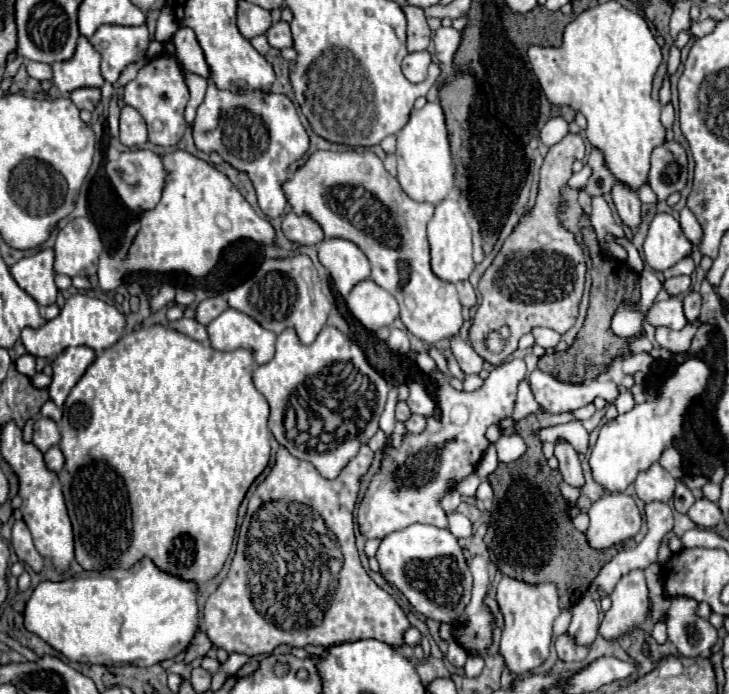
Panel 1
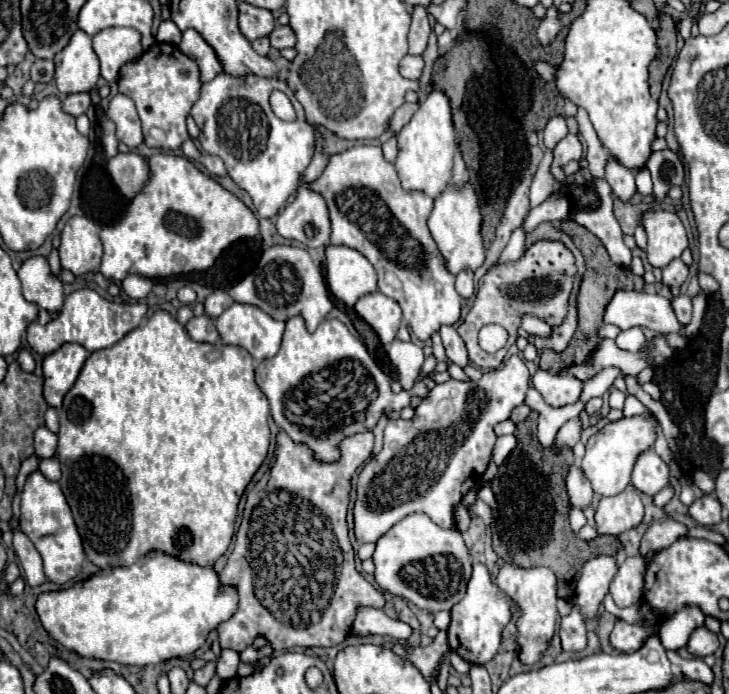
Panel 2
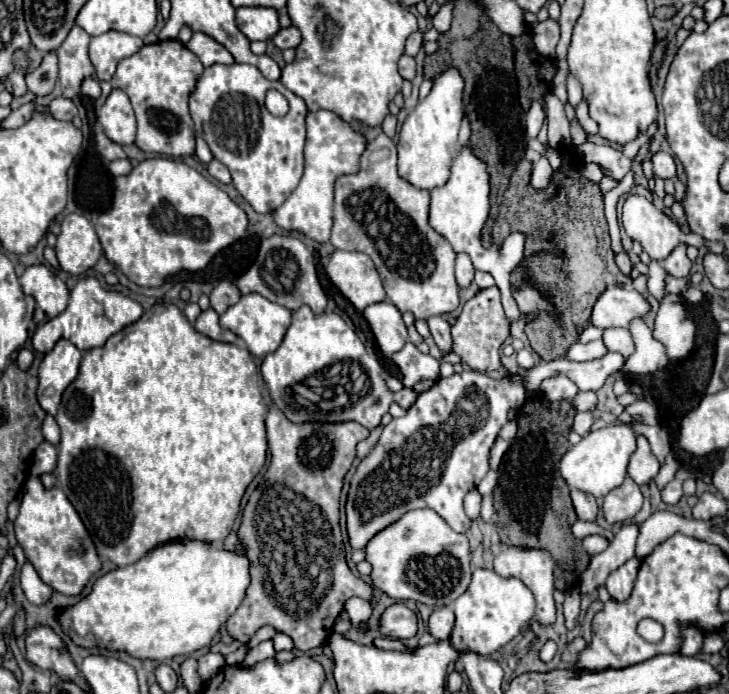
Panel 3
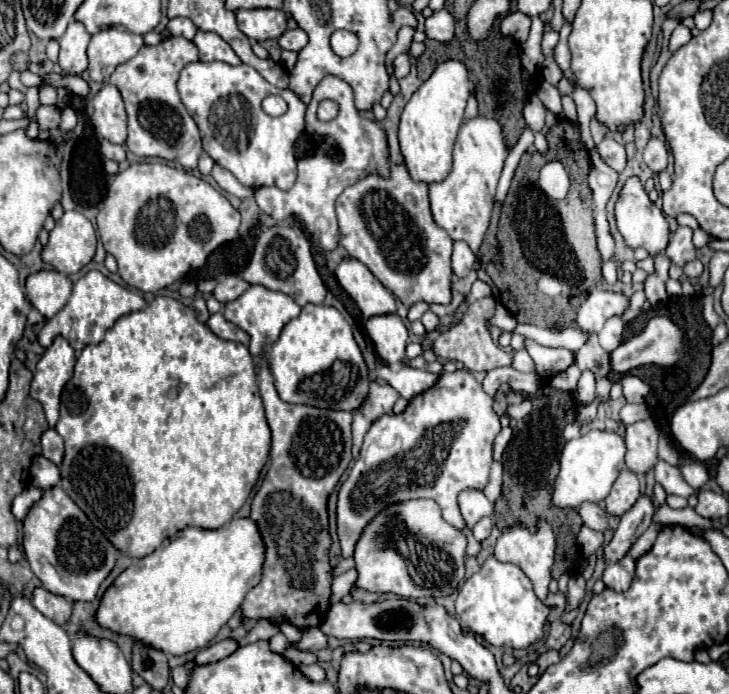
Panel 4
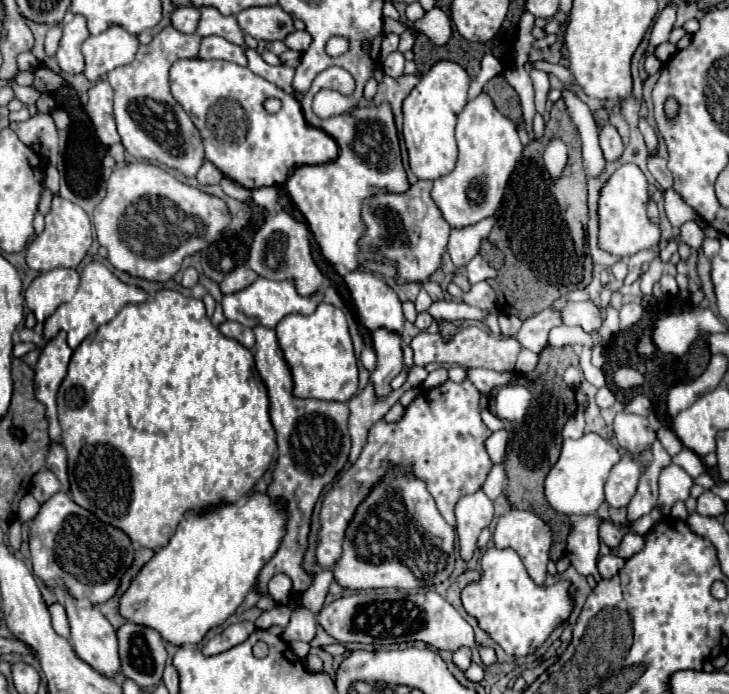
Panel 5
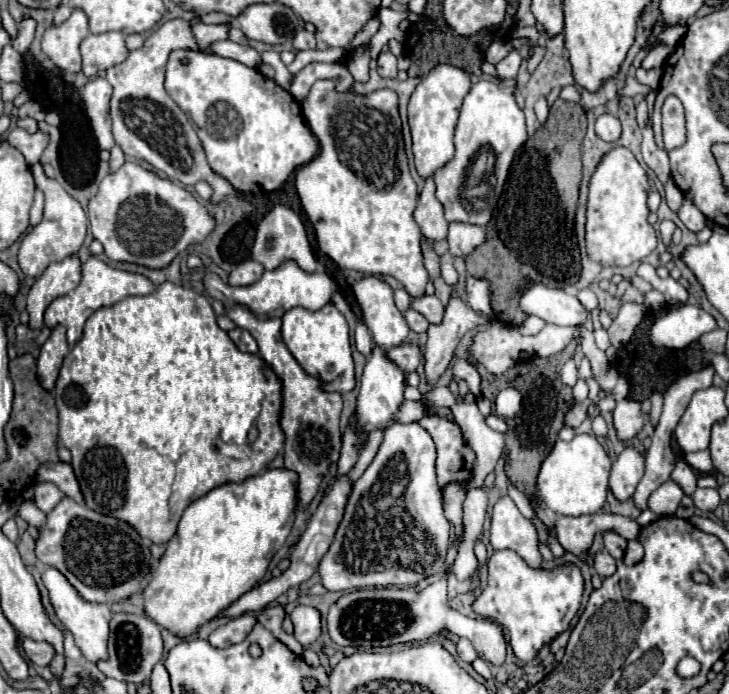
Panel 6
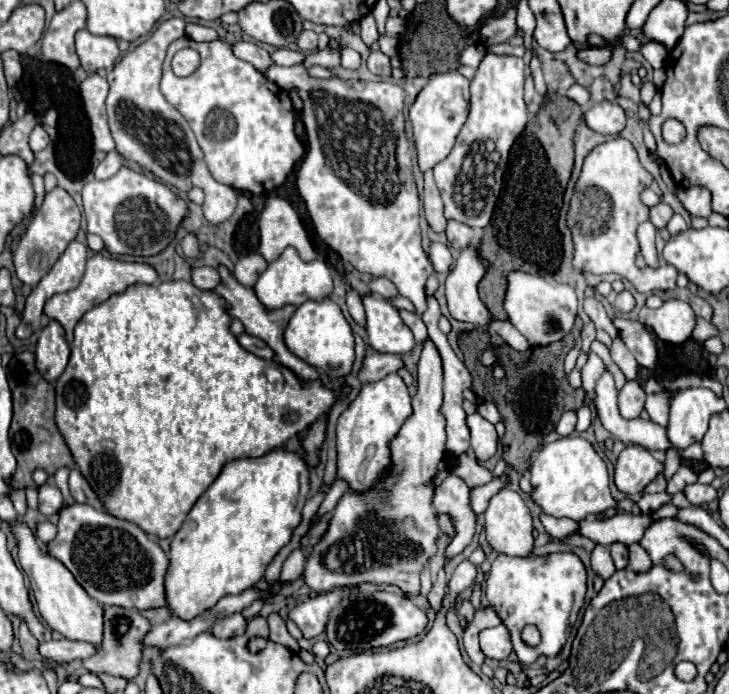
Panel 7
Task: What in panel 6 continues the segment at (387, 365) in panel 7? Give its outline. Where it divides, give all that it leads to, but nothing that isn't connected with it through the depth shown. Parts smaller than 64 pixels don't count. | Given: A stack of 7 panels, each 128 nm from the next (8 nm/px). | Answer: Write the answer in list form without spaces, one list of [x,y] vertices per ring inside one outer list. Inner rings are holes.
[[[402,344],[400,348],[390,348],[386,350],[386,358],[404,372],[414,372],[422,362],[420,348],[414,344]]]

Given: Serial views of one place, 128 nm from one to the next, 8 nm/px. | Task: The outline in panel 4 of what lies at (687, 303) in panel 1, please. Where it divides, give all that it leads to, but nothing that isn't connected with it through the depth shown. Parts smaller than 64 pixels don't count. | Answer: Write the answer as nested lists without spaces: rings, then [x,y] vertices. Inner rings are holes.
[[[654,316],[638,336],[626,340],[612,352],[610,364],[620,374],[646,364],[672,366],[680,360],[682,342],[684,332],[670,318]],[[582,372],[580,382],[578,382],[578,388],[576,388],[576,396],[578,396],[580,406],[588,406],[588,404],[592,404],[592,400],[596,398],[594,386],[596,386],[594,374],[592,374],[592,372]]]

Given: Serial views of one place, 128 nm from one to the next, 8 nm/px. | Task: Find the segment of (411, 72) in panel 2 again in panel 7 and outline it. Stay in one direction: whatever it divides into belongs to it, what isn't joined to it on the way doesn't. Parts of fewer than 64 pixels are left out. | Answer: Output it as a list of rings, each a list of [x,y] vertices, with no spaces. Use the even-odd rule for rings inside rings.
[[[370,52],[366,64],[368,64],[368,70],[372,74],[382,76],[382,78],[390,78],[392,68],[390,68],[390,58],[386,54],[382,54],[382,52]]]

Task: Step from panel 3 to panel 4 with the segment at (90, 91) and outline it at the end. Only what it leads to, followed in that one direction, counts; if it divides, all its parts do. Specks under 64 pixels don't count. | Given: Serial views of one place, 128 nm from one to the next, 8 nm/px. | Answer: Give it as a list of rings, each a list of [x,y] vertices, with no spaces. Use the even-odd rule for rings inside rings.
[[[50,72],[50,74],[42,74],[40,76],[44,84],[48,86],[56,86],[56,88],[68,88],[70,92],[78,94],[78,96],[86,96],[88,94],[88,82],[82,80],[80,76],[62,76],[62,74],[56,74],[56,72]]]

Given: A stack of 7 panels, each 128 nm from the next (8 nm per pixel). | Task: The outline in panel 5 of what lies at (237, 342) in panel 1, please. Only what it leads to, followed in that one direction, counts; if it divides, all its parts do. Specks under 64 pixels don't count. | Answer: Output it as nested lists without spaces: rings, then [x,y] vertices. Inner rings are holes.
[[[258,278],[256,282],[252,282],[248,288],[234,292],[234,294],[224,294],[222,296],[222,308],[224,308],[224,316],[226,320],[234,320],[240,322],[248,328],[254,328],[256,324],[264,324],[268,328],[276,328],[276,324],[294,312],[300,314],[312,314],[316,310],[316,306],[322,302],[324,292],[318,290],[310,296],[300,296],[296,292],[296,284],[294,280],[268,280],[268,278]]]

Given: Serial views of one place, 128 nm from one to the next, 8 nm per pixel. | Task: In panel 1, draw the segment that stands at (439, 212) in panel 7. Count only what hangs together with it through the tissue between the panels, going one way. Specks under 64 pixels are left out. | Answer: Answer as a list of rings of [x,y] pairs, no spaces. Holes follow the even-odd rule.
[[[314,152],[284,184],[284,192],[292,210],[308,212],[324,228],[326,238],[350,240],[368,256],[372,280],[398,300],[400,320],[408,332],[428,344],[458,334],[464,318],[456,286],[440,280],[430,268],[426,224],[434,206],[408,198],[374,152]]]

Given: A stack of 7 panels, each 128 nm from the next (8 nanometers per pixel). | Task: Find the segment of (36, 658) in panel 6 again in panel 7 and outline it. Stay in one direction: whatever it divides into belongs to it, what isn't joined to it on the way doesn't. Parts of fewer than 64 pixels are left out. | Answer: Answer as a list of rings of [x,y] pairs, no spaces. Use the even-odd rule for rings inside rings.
[[[50,640],[40,644],[40,654],[52,662],[72,662],[76,658],[90,658],[98,652],[98,646],[78,640]]]

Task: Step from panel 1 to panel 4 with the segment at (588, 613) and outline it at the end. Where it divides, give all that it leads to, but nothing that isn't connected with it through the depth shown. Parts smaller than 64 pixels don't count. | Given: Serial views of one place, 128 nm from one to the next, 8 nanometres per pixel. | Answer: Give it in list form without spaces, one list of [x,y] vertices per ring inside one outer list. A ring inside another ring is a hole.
[[[642,494],[636,500],[636,504],[622,516],[612,542],[606,546],[606,562],[620,560],[620,556],[624,556],[630,550],[634,540],[652,524],[652,512],[652,498],[648,494]]]

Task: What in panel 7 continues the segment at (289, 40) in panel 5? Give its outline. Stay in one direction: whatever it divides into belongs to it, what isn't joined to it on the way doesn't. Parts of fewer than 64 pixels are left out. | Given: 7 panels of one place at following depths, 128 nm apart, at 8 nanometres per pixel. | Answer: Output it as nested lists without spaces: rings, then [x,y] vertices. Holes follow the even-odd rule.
[[[304,30],[298,36],[298,46],[302,52],[314,52],[318,48],[318,34],[314,30]]]

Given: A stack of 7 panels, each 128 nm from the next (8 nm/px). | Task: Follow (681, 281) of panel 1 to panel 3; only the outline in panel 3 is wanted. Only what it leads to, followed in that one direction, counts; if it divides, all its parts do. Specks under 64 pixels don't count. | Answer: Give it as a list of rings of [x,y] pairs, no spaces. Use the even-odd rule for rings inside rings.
[[[678,244],[670,256],[662,262],[662,266],[666,268],[668,274],[676,276],[676,278],[686,278],[690,276],[690,268],[692,268],[692,260],[686,256],[686,244]]]

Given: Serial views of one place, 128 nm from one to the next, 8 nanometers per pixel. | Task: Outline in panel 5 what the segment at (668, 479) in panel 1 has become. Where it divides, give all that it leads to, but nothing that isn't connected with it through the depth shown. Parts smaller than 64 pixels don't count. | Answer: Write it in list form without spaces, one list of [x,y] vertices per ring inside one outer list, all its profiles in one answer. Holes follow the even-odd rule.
[[[618,412],[614,418],[614,434],[620,446],[624,446],[630,454],[640,454],[648,446],[652,446],[652,440],[656,440],[656,434],[650,430],[648,420],[638,414],[630,412]]]

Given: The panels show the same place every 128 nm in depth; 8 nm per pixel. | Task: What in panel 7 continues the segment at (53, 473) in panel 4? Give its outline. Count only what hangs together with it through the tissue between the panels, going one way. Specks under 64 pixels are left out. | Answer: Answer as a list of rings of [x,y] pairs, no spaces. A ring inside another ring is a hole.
[[[46,482],[40,486],[40,494],[38,494],[38,510],[42,516],[50,518],[54,516],[60,508],[64,506],[64,500],[62,500],[62,494],[60,490],[52,484],[52,482]]]

